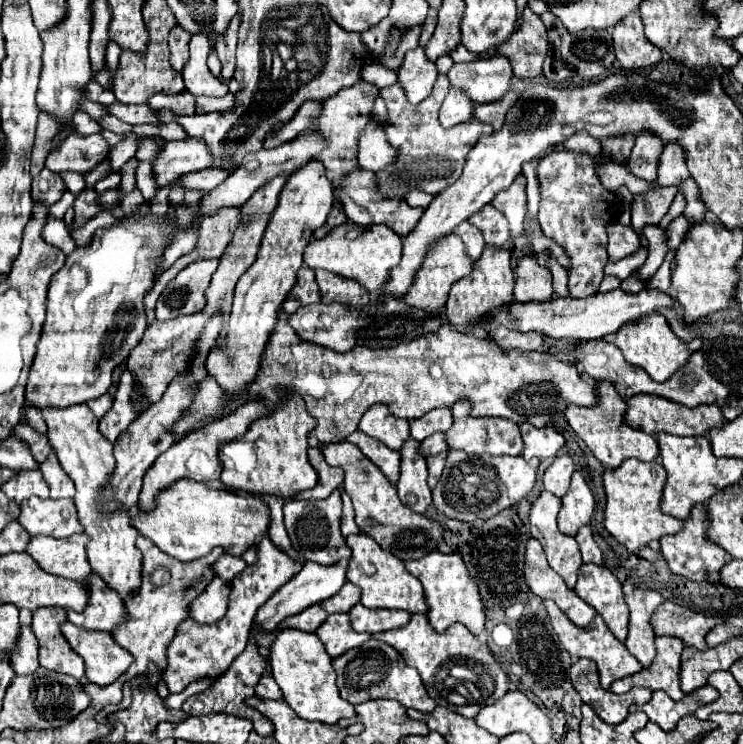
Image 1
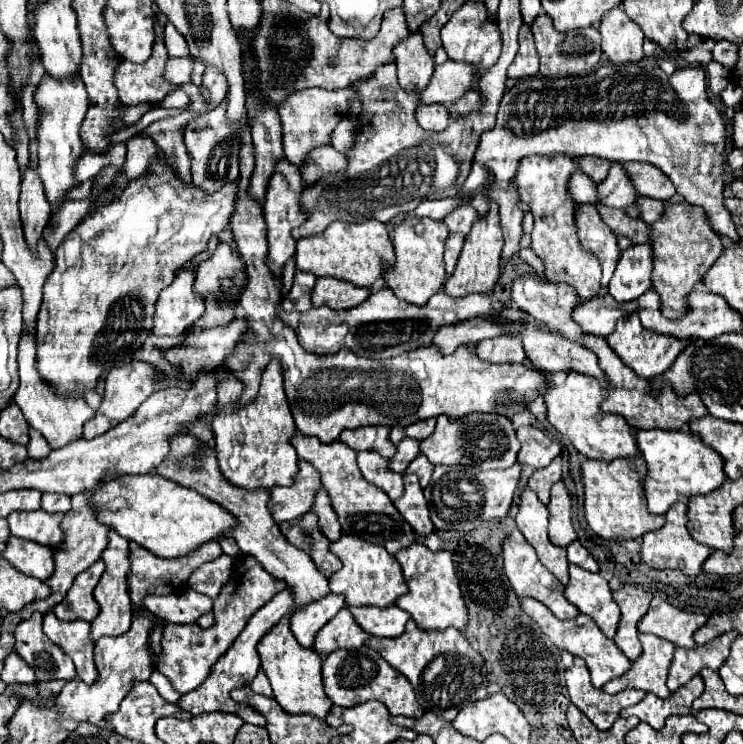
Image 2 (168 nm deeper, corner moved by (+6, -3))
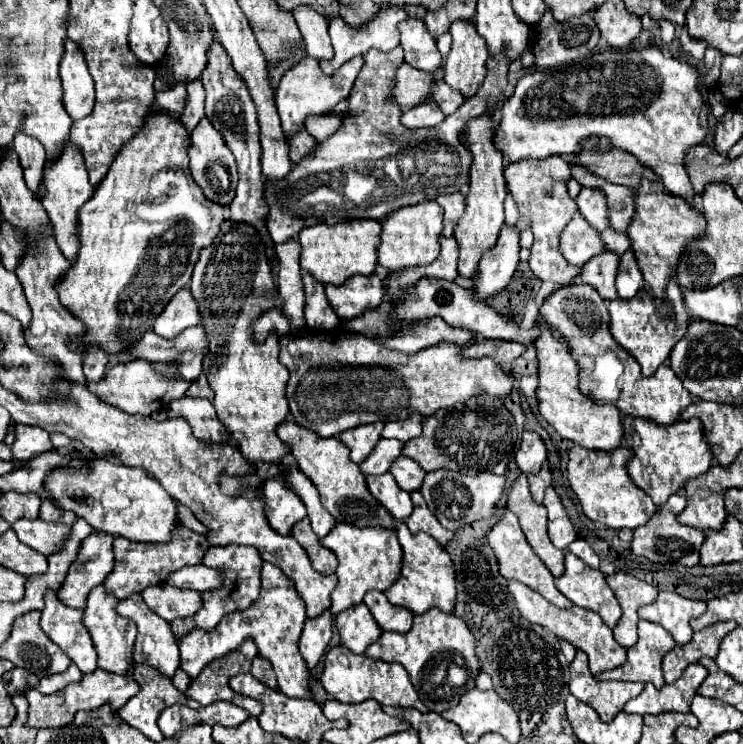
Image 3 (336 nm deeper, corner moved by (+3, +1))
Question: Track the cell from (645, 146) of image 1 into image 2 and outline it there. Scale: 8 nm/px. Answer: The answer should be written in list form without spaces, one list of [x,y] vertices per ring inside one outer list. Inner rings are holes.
[[[619,164],[611,166],[605,182],[597,184],[597,192],[599,192],[597,204],[609,206],[609,208],[619,208],[619,210],[631,206],[637,198],[637,190],[633,188],[627,172]]]

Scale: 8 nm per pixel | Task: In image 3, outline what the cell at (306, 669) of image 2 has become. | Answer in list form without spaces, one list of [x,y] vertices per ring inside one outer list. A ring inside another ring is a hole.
[[[264,562],[262,564],[262,590],[260,598],[246,610],[236,610],[228,614],[220,624],[204,632],[200,628],[194,628],[192,632],[184,634],[178,642],[180,646],[180,668],[190,676],[190,680],[196,680],[196,676],[202,672],[206,664],[210,664],[216,658],[222,658],[224,654],[236,650],[246,638],[252,638],[258,646],[260,656],[270,660],[278,688],[282,694],[288,698],[310,698],[310,670],[306,660],[298,652],[298,638],[304,626],[304,620],[307,619],[306,610],[302,598],[292,590],[292,582],[282,574],[280,568]]]

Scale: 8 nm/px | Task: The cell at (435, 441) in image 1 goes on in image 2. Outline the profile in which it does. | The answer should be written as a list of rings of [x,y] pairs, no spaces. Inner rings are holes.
[[[403,438],[399,444],[395,444],[395,448],[397,448],[397,452],[389,460],[389,470],[403,474],[403,470],[409,466],[409,462],[419,456],[419,442],[413,438]]]

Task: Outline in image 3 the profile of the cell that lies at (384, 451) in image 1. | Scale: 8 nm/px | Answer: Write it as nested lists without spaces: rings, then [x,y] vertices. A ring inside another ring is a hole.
[[[384,474],[384,476],[368,476],[366,478],[368,490],[372,492],[372,496],[386,506],[386,510],[396,518],[396,520],[404,520],[408,518],[408,512],[412,512],[412,500],[410,494],[406,490],[400,490],[400,486],[396,486],[396,480],[392,478],[392,474]]]

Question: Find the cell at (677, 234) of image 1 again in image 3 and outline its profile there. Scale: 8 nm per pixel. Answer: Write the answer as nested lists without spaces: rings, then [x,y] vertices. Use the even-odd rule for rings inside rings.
[[[632,250],[624,252],[620,258],[620,270],[616,276],[616,288],[618,288],[618,296],[622,300],[630,300],[638,294],[638,290],[644,288],[644,278],[638,270],[636,264],[636,254]]]

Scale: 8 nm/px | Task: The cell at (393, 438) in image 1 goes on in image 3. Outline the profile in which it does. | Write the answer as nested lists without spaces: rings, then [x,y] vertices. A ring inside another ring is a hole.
[[[374,422],[368,426],[356,426],[352,430],[346,430],[344,434],[338,434],[340,442],[344,442],[350,448],[350,460],[356,464],[362,464],[364,458],[368,458],[368,454],[372,454],[372,450],[376,448],[376,442],[380,440],[384,424],[382,422]]]

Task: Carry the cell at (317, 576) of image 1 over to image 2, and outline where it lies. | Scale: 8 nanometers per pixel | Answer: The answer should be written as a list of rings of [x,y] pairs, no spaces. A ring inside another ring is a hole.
[[[289,590],[279,592],[273,600],[269,600],[263,608],[259,608],[259,612],[249,620],[249,624],[245,626],[245,630],[237,636],[237,640],[231,644],[231,648],[217,660],[217,664],[211,668],[211,674],[205,678],[205,682],[195,688],[193,692],[187,692],[179,698],[177,706],[181,706],[181,710],[191,712],[193,716],[203,714],[203,712],[233,712],[237,716],[241,716],[245,722],[255,724],[255,726],[265,726],[265,718],[253,710],[247,704],[239,704],[235,700],[231,700],[229,690],[233,688],[241,688],[241,686],[249,686],[251,680],[255,678],[257,670],[259,670],[259,656],[257,656],[257,642],[265,636],[265,632],[275,626],[287,612],[295,612],[295,602],[293,602],[293,594]]]

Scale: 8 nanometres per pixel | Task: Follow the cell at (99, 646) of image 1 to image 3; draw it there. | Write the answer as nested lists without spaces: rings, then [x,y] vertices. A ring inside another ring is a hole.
[[[48,590],[44,600],[46,608],[42,610],[40,620],[42,630],[68,654],[68,658],[84,674],[92,674],[96,670],[96,652],[92,646],[92,638],[82,622],[82,610],[60,606],[60,600],[52,590]]]

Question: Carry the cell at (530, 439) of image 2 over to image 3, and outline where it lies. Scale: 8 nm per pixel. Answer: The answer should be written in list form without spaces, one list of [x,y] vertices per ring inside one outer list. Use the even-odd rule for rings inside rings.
[[[526,430],[522,434],[522,442],[520,442],[520,448],[516,452],[516,462],[518,462],[520,470],[526,474],[538,472],[542,468],[546,456],[548,456],[548,450],[546,450],[542,438],[536,432]]]

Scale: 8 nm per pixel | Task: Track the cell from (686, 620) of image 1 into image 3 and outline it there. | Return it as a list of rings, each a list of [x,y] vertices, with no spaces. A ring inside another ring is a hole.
[[[660,592],[654,604],[642,606],[638,616],[642,620],[660,624],[666,628],[676,644],[688,644],[692,640],[690,620],[698,618],[706,612],[706,602],[702,600],[688,600],[676,592]]]

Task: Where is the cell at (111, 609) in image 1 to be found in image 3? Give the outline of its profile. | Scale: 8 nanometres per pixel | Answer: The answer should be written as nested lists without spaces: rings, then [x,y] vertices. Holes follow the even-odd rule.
[[[94,532],[82,542],[76,562],[70,566],[62,590],[58,590],[58,598],[62,604],[84,610],[88,592],[96,584],[102,584],[114,568],[112,540],[112,534]]]

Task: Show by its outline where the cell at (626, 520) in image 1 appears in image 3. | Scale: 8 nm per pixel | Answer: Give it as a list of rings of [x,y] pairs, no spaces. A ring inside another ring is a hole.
[[[580,446],[570,448],[568,480],[582,504],[584,514],[590,520],[602,522],[614,530],[620,530],[620,528],[636,530],[638,526],[642,526],[656,514],[656,506],[652,504],[648,494],[644,490],[640,490],[628,474],[626,464],[632,460],[632,454],[634,452],[624,446],[620,450],[612,450],[612,452],[586,450]]]

